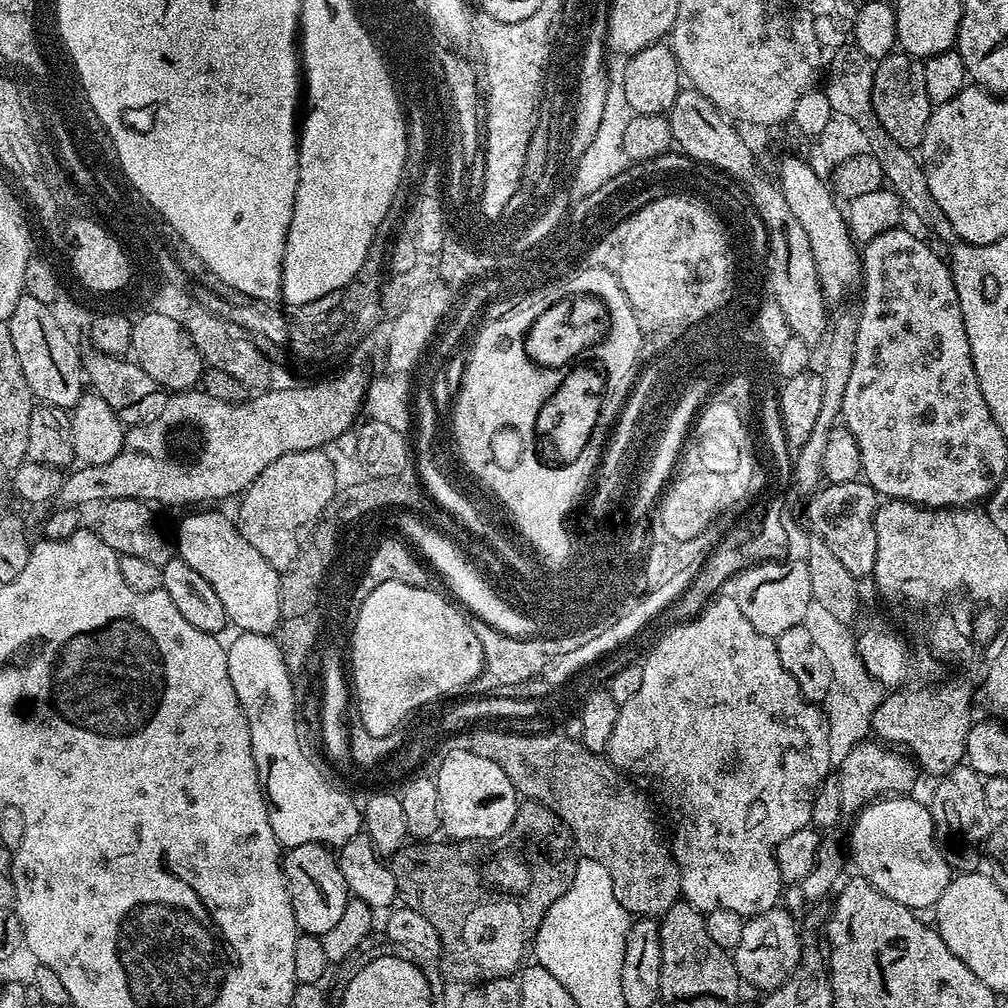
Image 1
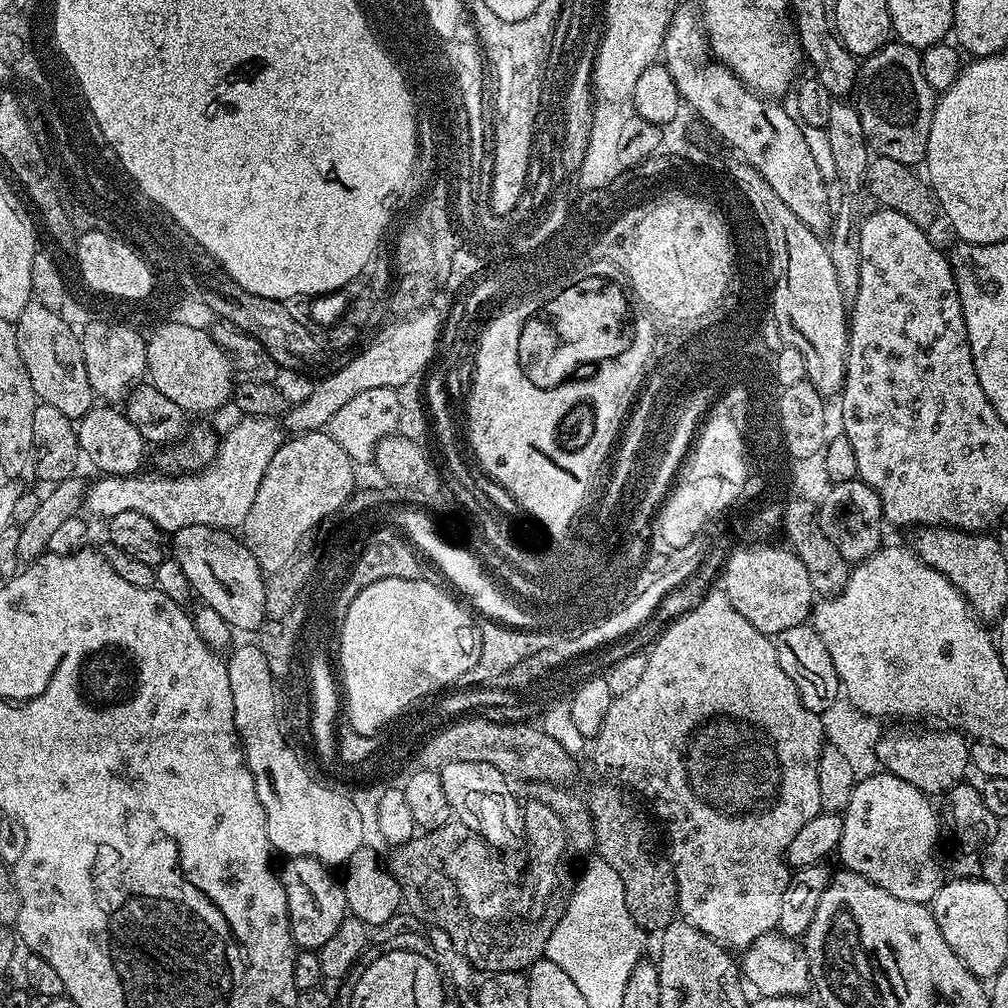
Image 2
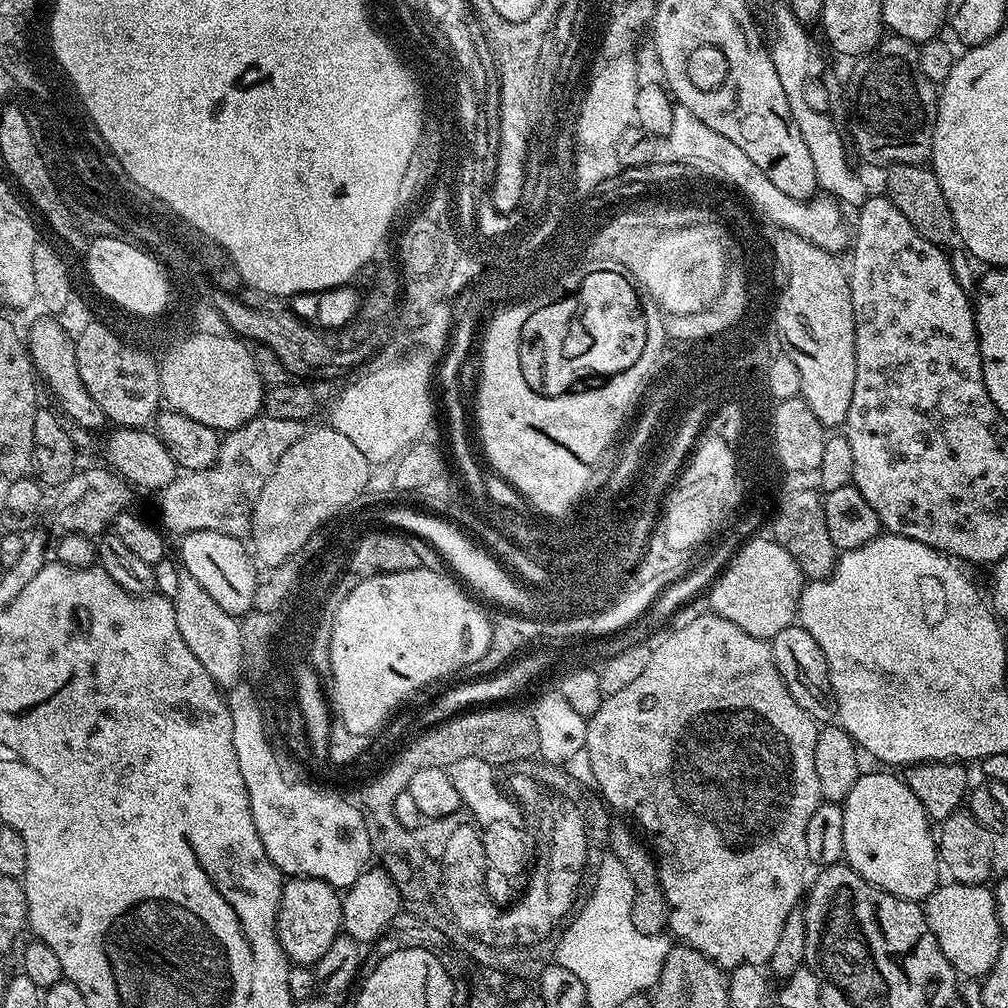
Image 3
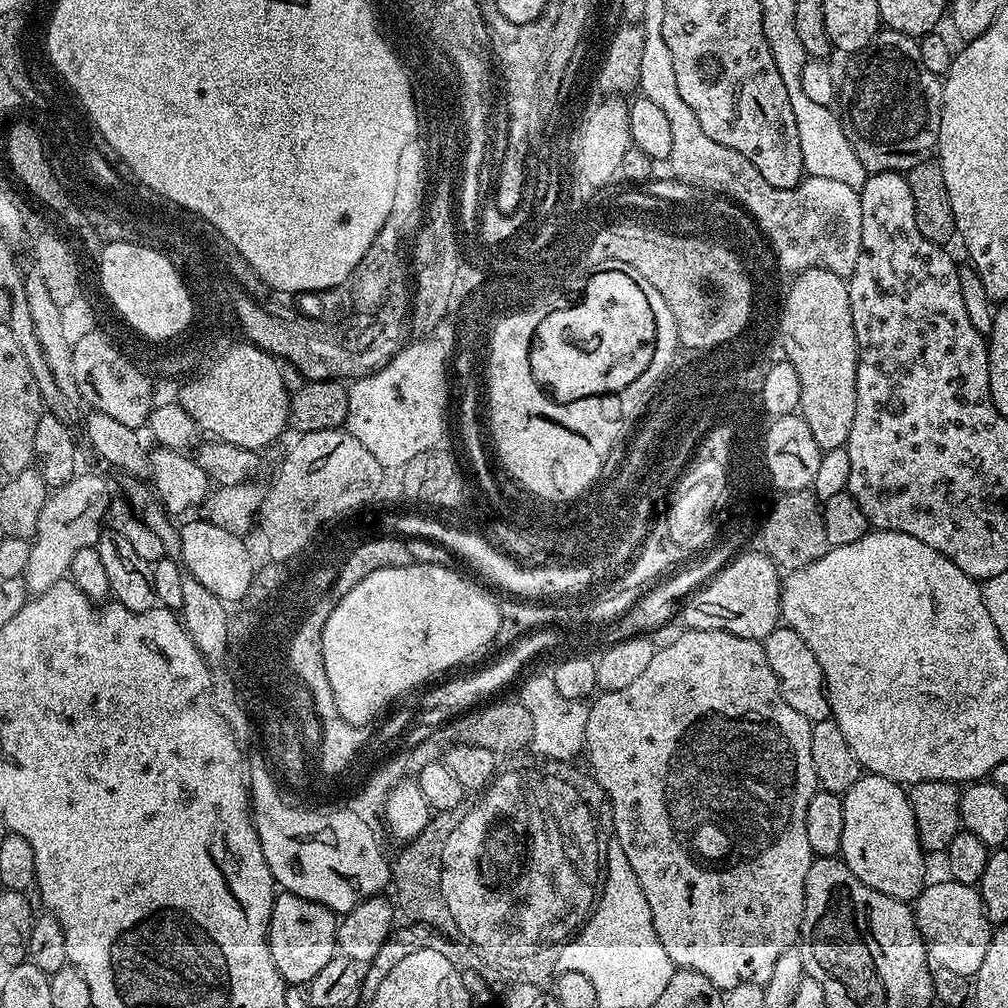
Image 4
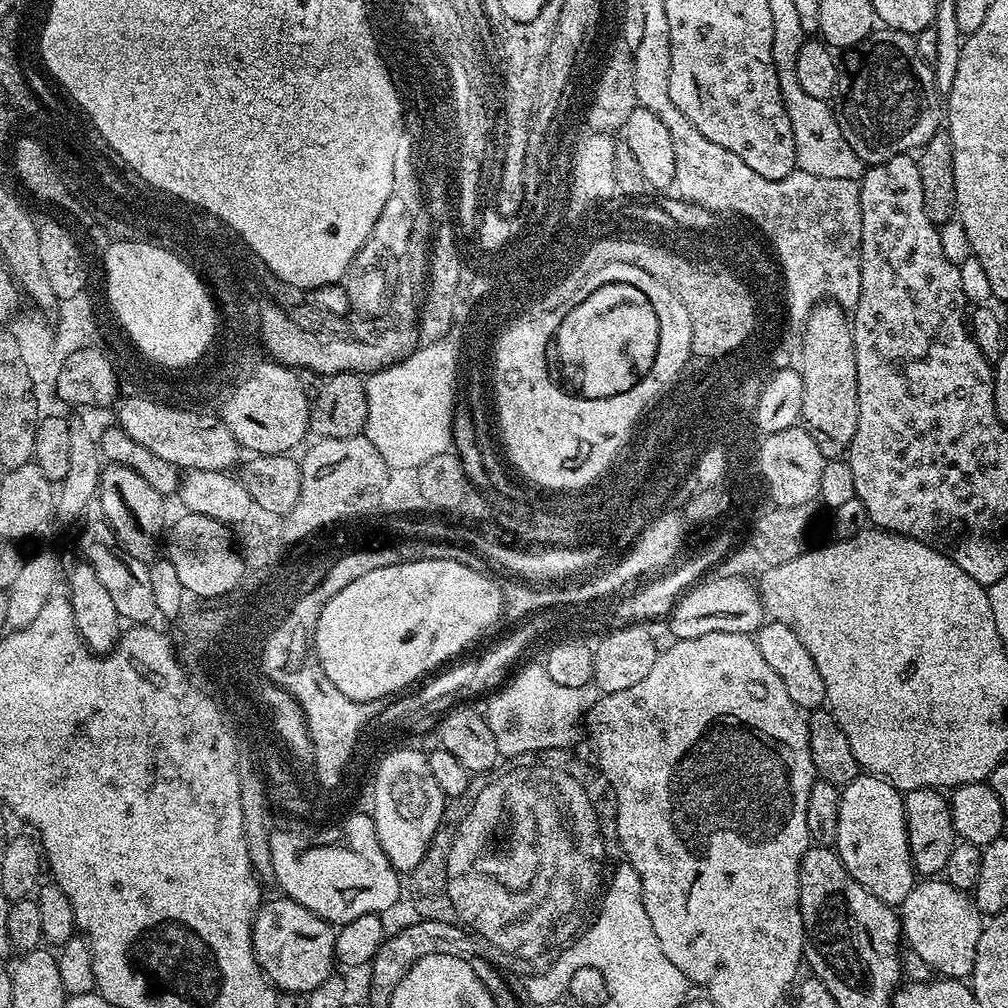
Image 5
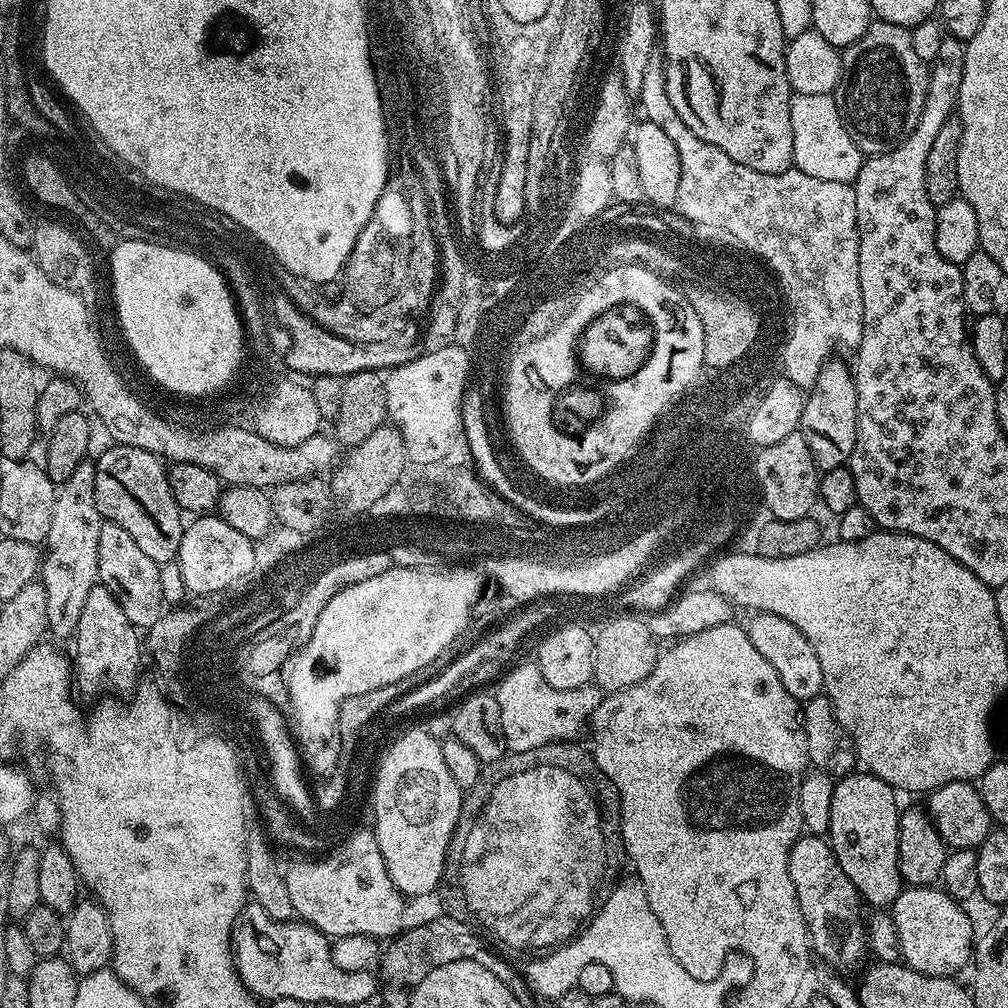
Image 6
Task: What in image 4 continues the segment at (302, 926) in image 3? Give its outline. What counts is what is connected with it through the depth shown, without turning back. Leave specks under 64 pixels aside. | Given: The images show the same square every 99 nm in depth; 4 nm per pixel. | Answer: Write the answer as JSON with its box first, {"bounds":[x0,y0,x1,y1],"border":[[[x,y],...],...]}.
{"bounds":[268,891,337,985],"border":[[[281,891],[272,902],[272,913],[268,923],[268,945],[270,958],[278,966],[285,985],[307,984],[337,955],[336,925],[337,913],[318,902],[310,902],[293,892]]]}

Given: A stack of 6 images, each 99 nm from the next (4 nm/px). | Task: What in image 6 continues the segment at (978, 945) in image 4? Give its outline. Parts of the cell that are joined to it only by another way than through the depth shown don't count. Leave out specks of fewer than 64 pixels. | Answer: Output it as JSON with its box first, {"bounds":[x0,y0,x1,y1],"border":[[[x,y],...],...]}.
{"bounds":[890,886,974,977],"border":[[[908,886],[898,894],[898,898],[890,906],[890,915],[897,930],[900,954],[903,963],[916,972],[927,976],[955,977],[964,967],[969,967],[974,956],[974,935],[972,936],[972,920],[964,913],[965,905],[949,896],[940,886]]]}

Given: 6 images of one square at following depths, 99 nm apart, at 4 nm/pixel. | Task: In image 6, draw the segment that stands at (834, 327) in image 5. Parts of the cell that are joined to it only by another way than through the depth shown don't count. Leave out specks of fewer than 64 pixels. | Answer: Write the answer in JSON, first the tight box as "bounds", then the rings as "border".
{"bounds":[799,358,858,473],"border":[[[833,358],[824,365],[815,388],[807,395],[804,413],[800,419],[799,431],[810,446],[812,461],[821,473],[847,465],[856,441],[858,426],[856,381],[853,373],[839,358]]]}

